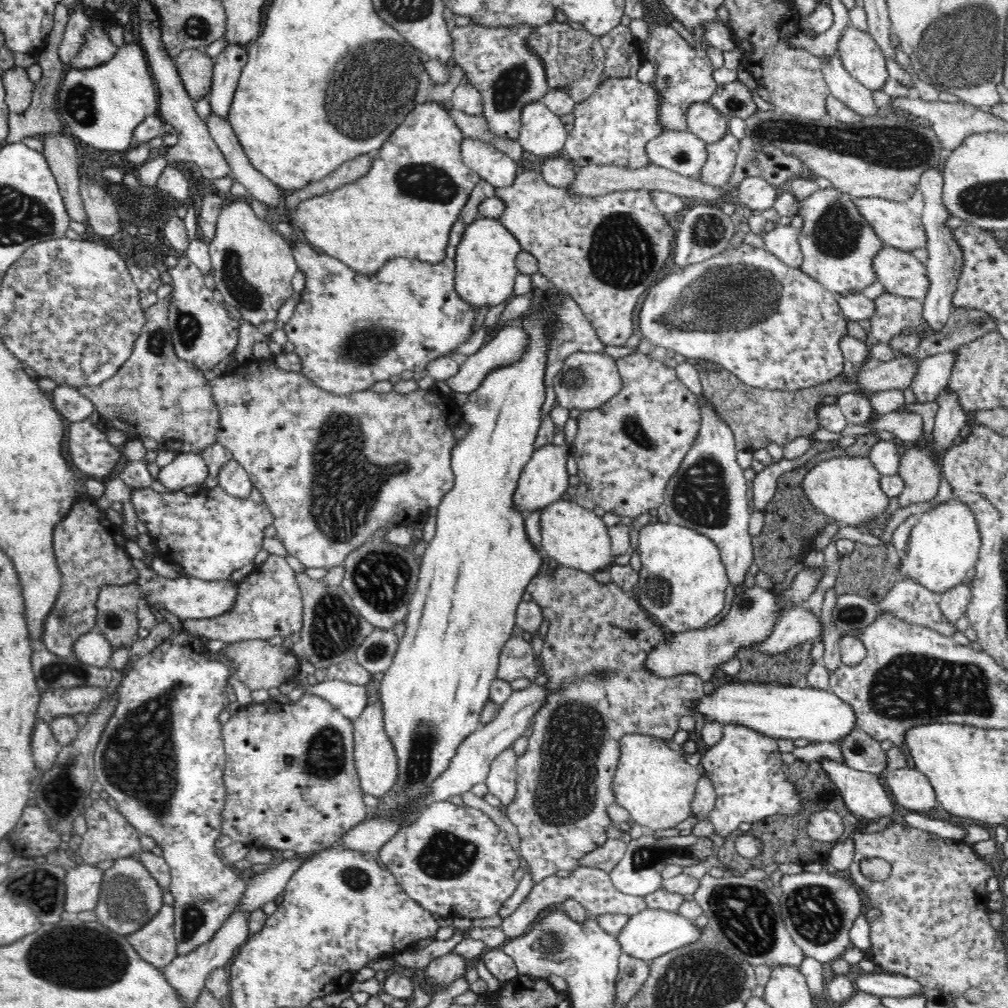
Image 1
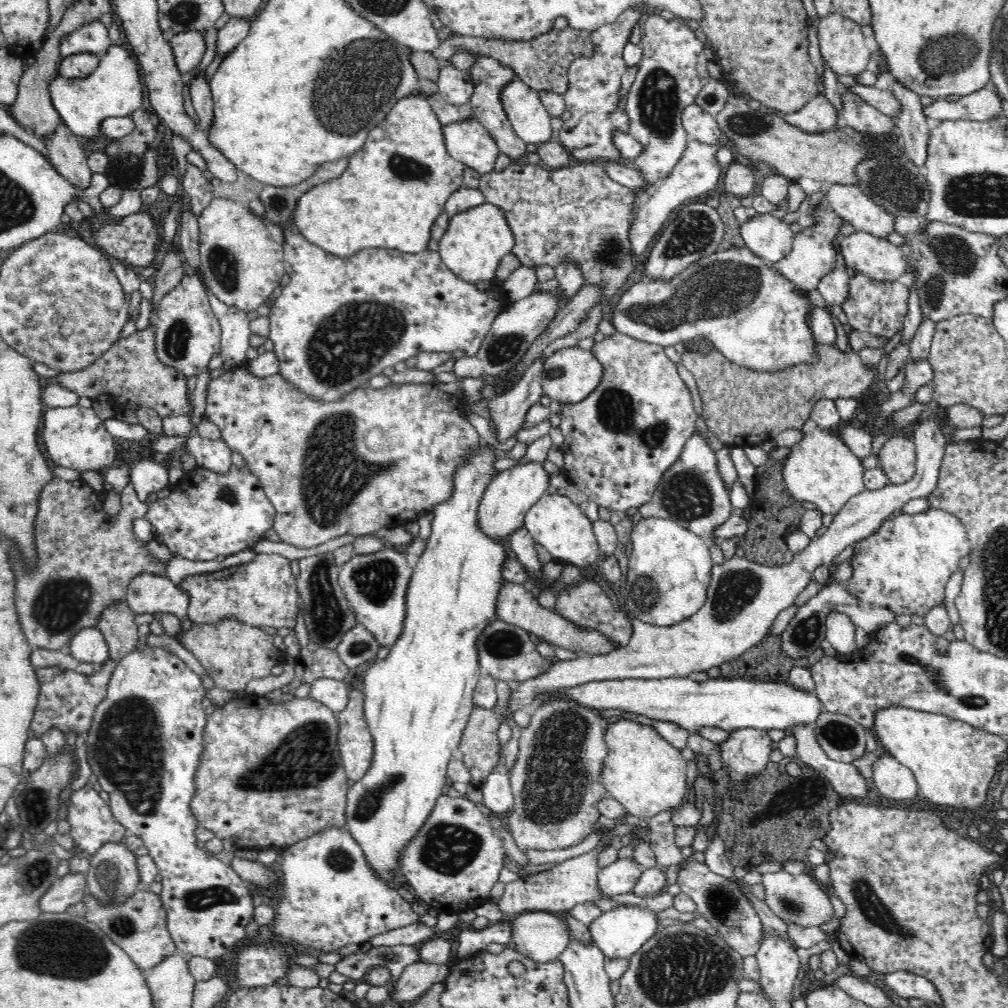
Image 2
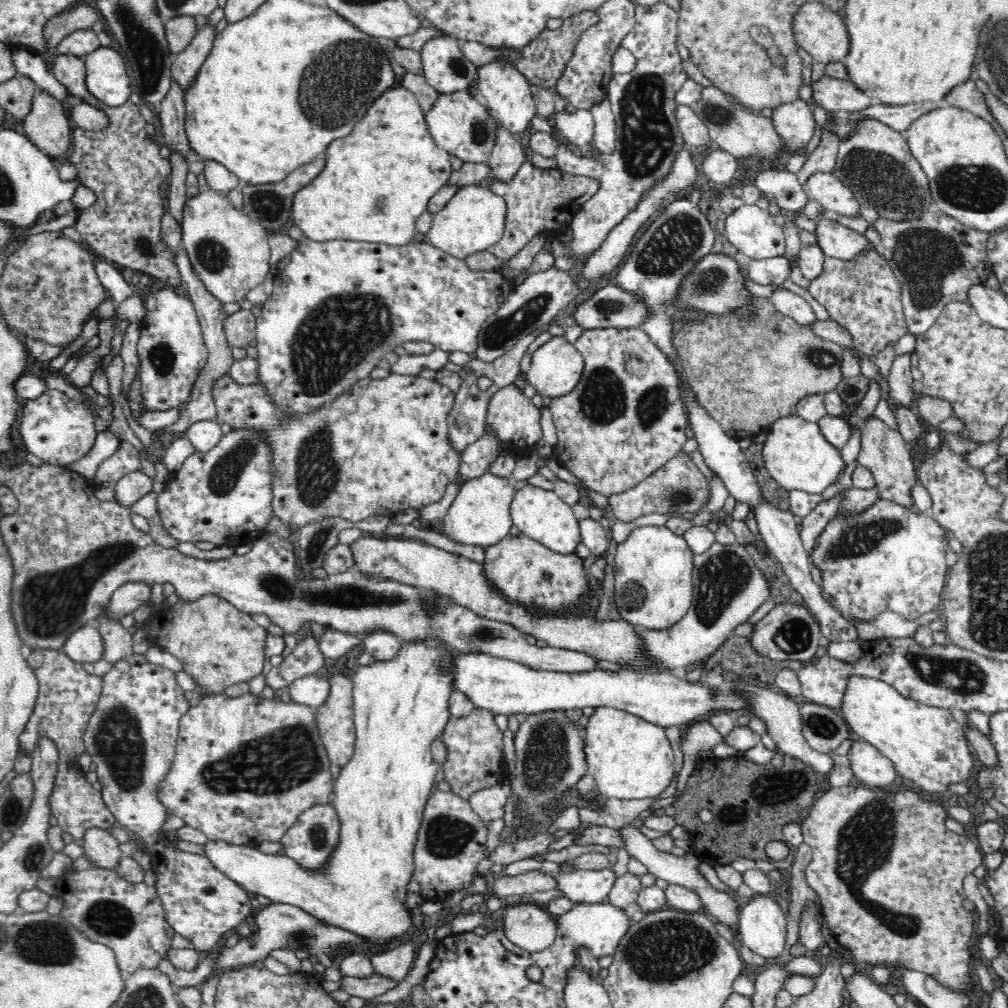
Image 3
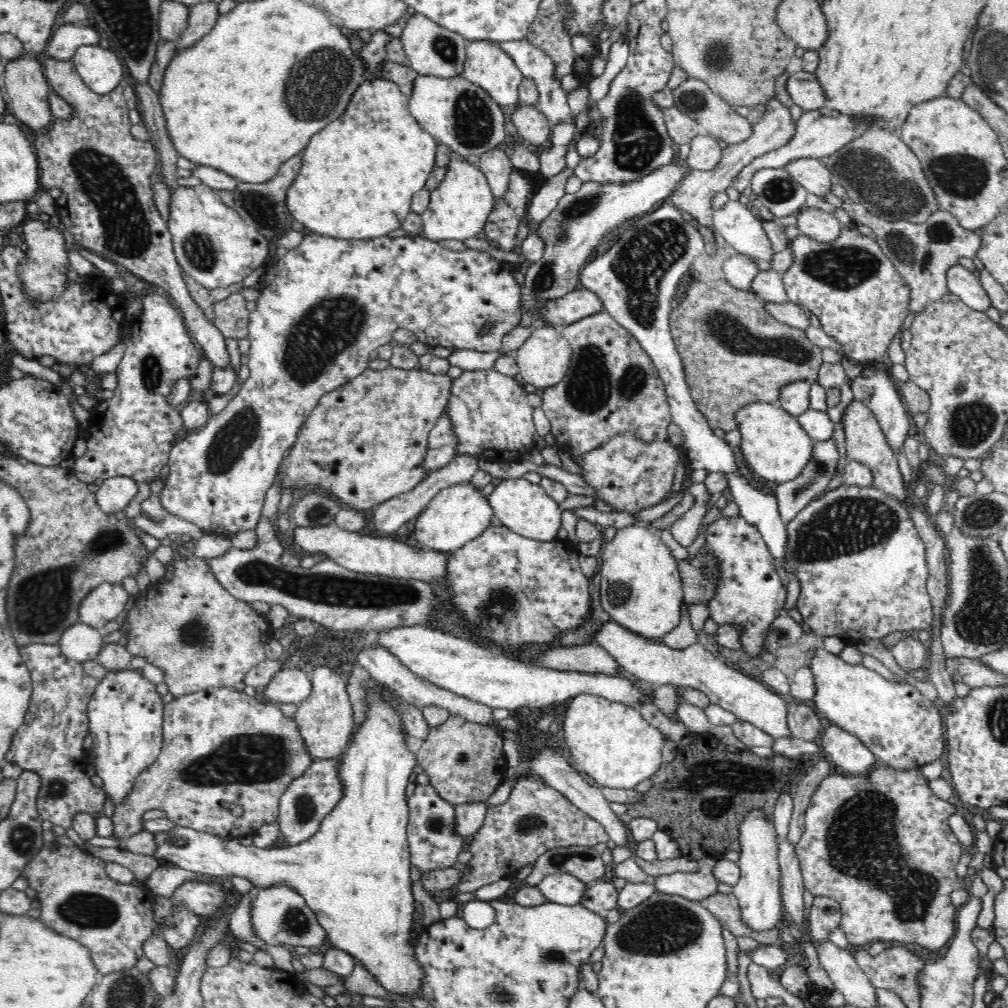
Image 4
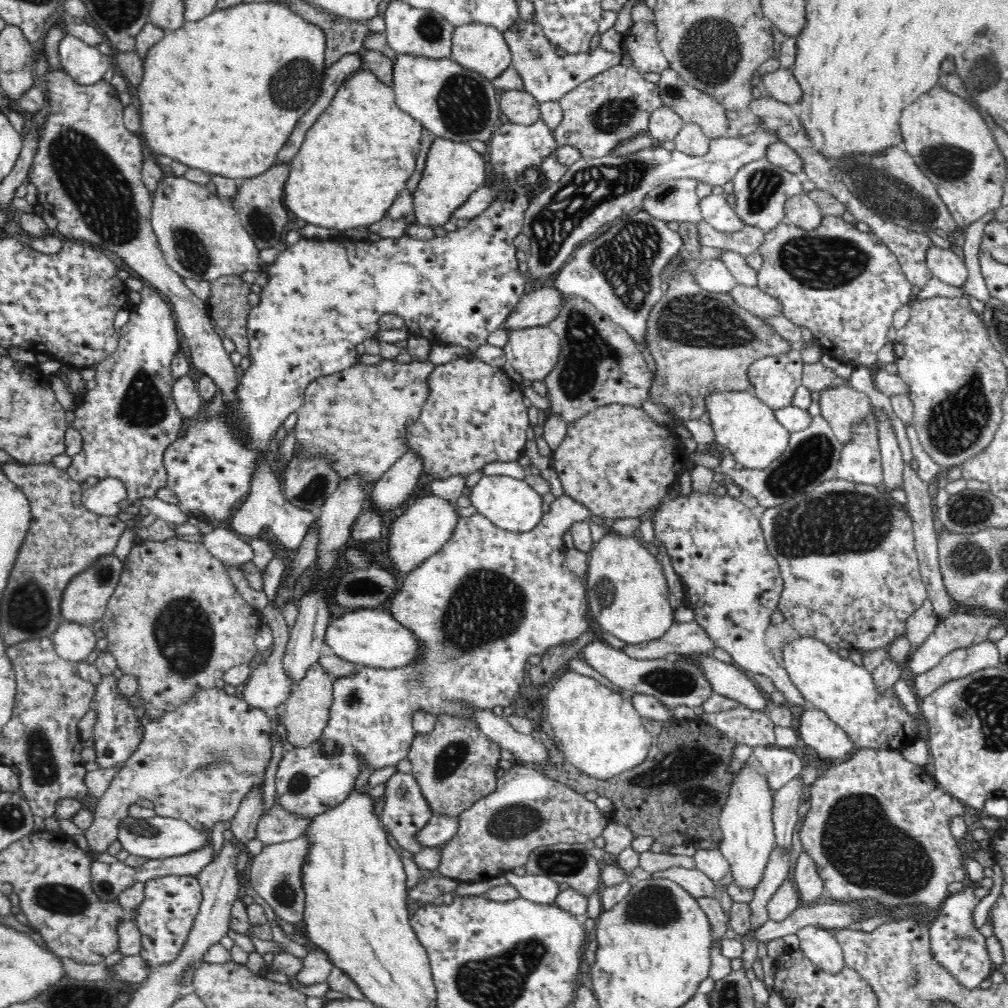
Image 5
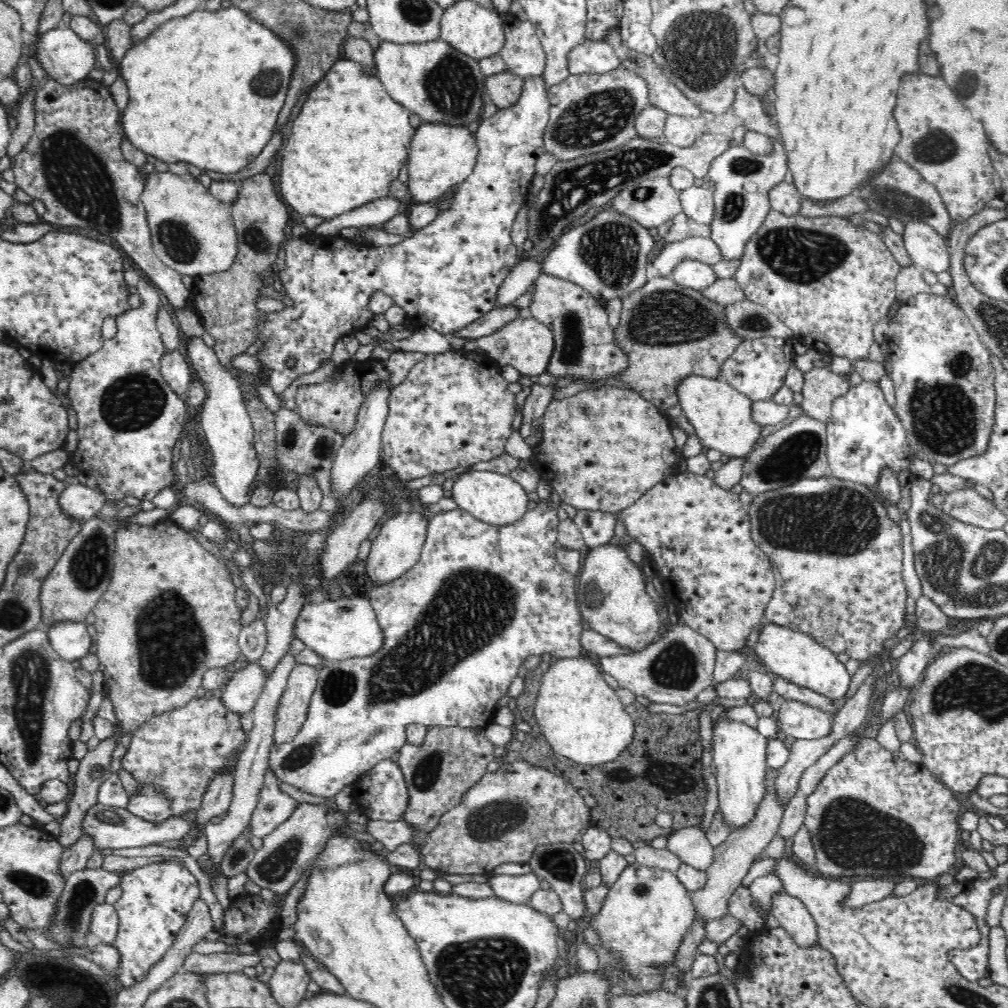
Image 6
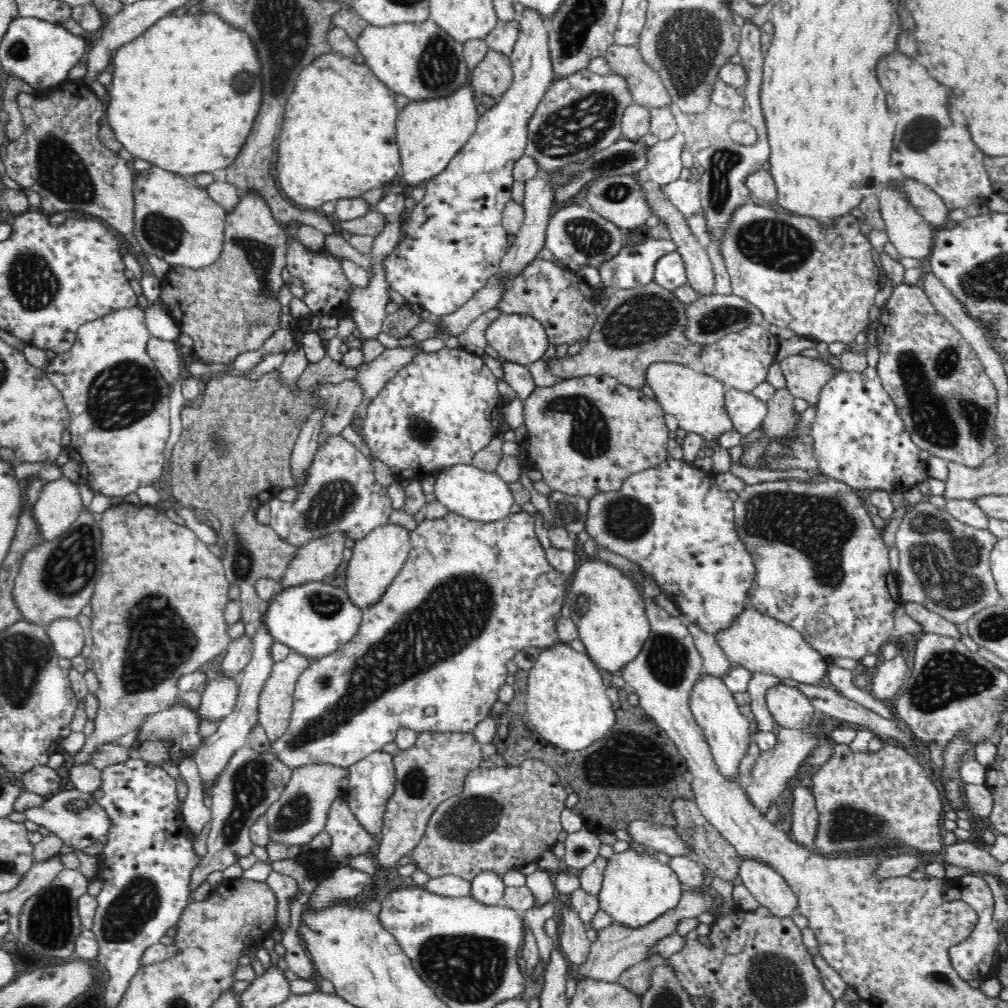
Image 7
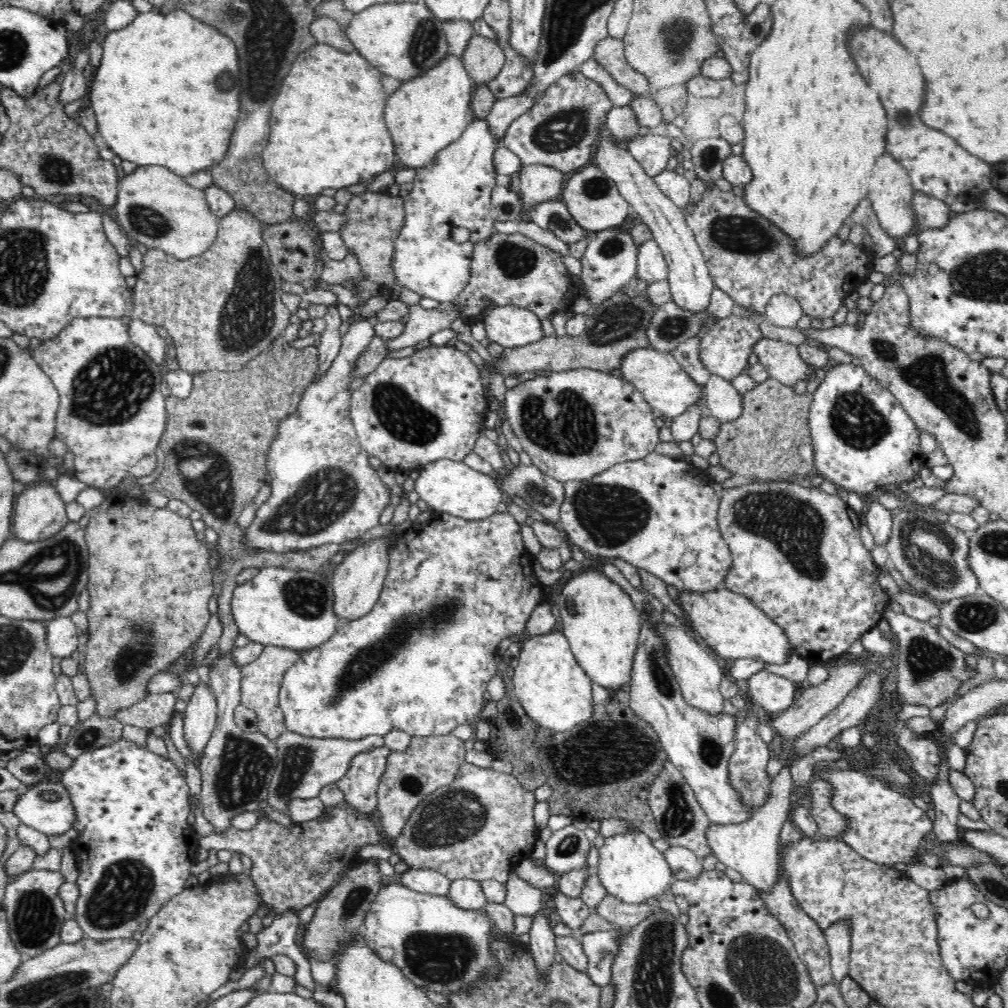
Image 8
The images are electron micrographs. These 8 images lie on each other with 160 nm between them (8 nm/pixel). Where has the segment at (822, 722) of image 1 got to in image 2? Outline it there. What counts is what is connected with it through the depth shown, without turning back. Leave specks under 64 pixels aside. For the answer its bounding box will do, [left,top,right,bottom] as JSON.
[556,677,824,732]

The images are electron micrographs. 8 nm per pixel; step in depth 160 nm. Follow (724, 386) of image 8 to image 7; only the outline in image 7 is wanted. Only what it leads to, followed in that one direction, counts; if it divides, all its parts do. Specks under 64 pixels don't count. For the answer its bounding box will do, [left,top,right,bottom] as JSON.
[724,386,768,434]

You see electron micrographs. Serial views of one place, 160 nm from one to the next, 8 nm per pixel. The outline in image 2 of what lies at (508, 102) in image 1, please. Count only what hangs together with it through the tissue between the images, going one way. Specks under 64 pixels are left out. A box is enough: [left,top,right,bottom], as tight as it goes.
[462,50,527,163]

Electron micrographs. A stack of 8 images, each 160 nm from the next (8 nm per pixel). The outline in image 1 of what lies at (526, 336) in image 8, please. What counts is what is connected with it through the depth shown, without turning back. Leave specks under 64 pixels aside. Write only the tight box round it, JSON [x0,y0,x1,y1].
[552,352,621,410]

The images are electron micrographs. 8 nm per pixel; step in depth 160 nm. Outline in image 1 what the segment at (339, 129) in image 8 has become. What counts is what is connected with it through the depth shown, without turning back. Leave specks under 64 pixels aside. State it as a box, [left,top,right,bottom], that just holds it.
[291,100,480,274]

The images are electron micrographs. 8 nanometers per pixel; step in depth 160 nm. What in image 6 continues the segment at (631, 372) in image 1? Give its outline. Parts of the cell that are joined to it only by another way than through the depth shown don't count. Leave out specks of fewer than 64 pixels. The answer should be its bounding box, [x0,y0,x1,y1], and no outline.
[526,274,628,382]

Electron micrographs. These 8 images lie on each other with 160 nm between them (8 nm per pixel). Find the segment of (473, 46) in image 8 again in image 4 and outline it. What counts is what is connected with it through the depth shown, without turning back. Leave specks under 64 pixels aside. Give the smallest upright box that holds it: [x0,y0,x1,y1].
[508,104,551,147]

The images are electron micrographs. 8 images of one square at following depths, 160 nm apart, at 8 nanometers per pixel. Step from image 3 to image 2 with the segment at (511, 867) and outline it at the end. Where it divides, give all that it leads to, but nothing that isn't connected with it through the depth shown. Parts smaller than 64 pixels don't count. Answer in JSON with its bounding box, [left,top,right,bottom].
[598,857,643,898]

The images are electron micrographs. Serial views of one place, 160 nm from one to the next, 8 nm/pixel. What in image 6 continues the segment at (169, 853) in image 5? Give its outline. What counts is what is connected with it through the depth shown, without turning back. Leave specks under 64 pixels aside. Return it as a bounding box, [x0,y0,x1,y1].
[82,804,191,850]

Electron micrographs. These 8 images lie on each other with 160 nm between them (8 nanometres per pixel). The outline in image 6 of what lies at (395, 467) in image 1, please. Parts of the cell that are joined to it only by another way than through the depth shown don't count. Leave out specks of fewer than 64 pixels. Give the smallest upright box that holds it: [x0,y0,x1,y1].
[295,351,425,436]

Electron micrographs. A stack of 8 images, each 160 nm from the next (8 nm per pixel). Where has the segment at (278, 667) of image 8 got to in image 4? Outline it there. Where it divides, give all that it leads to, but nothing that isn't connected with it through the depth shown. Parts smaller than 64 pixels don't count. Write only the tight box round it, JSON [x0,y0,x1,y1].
[293,667,354,758]

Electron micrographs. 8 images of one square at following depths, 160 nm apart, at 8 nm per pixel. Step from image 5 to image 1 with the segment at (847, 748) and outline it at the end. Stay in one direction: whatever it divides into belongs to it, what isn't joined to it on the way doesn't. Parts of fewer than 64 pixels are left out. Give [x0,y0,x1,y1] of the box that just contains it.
[887,767,939,813]

